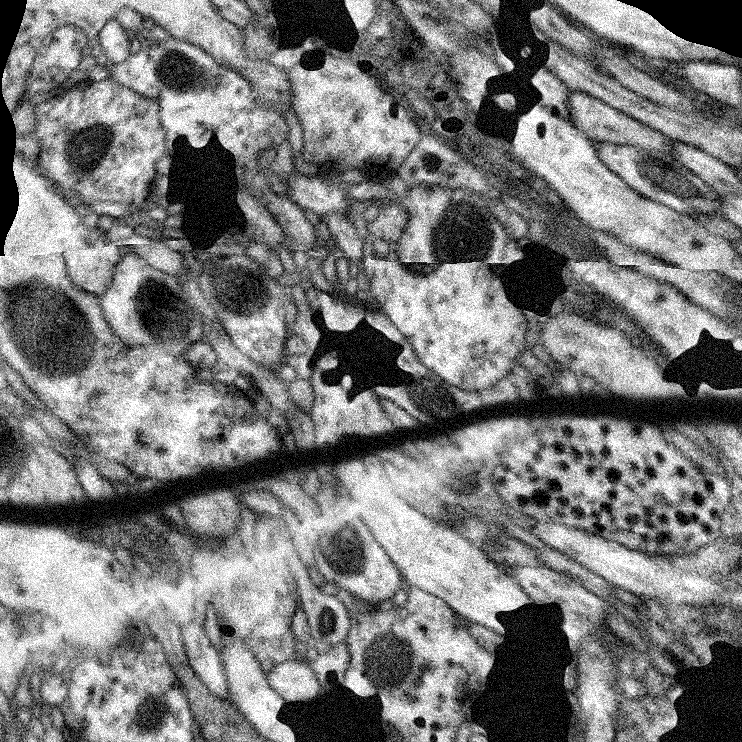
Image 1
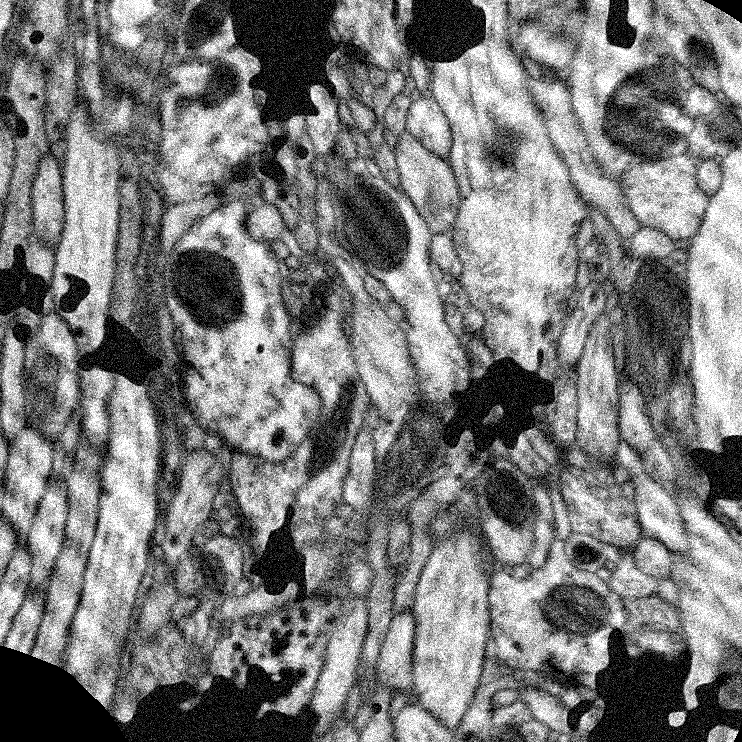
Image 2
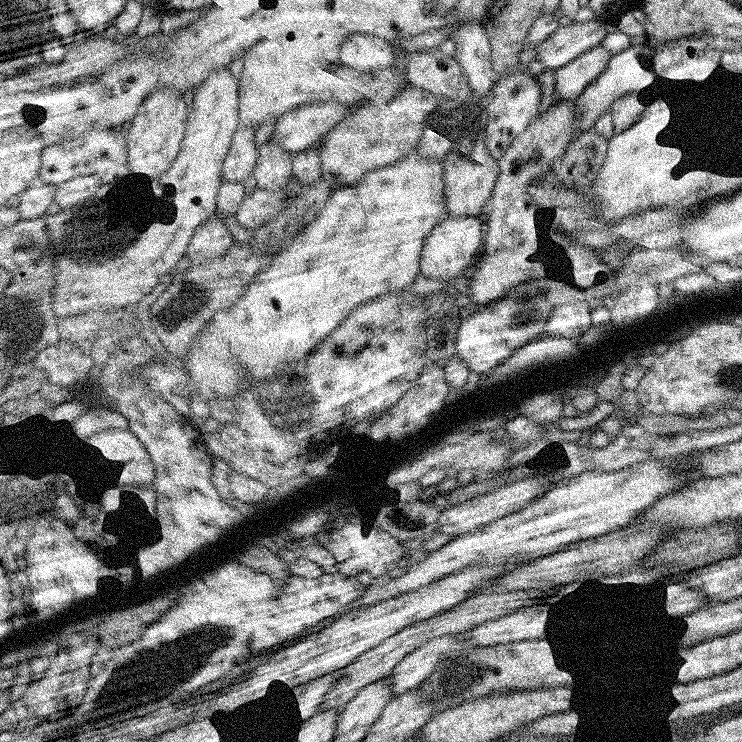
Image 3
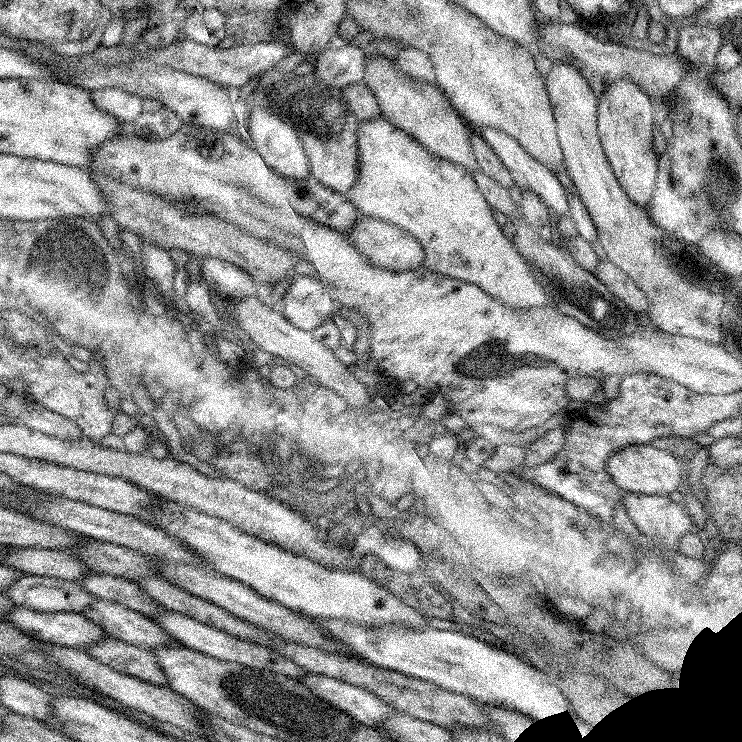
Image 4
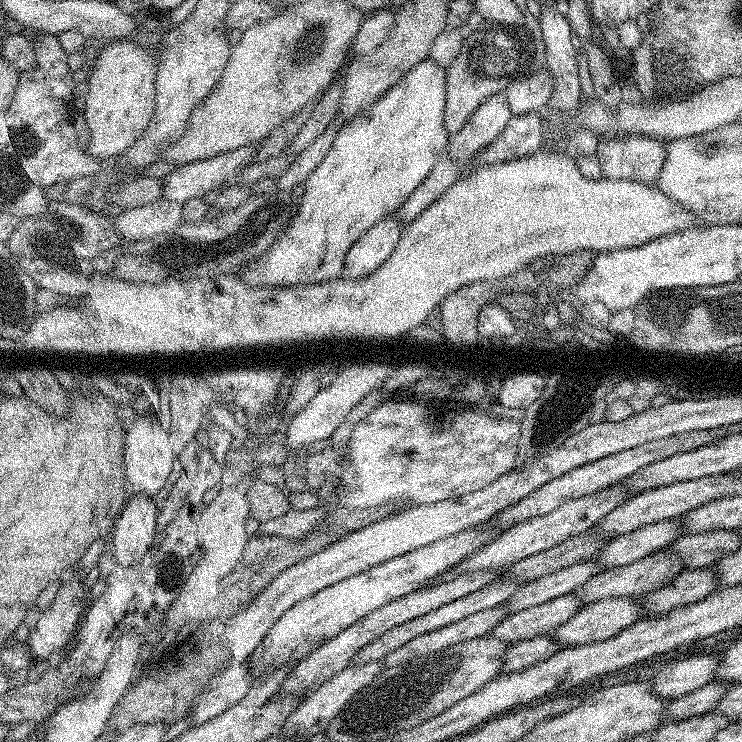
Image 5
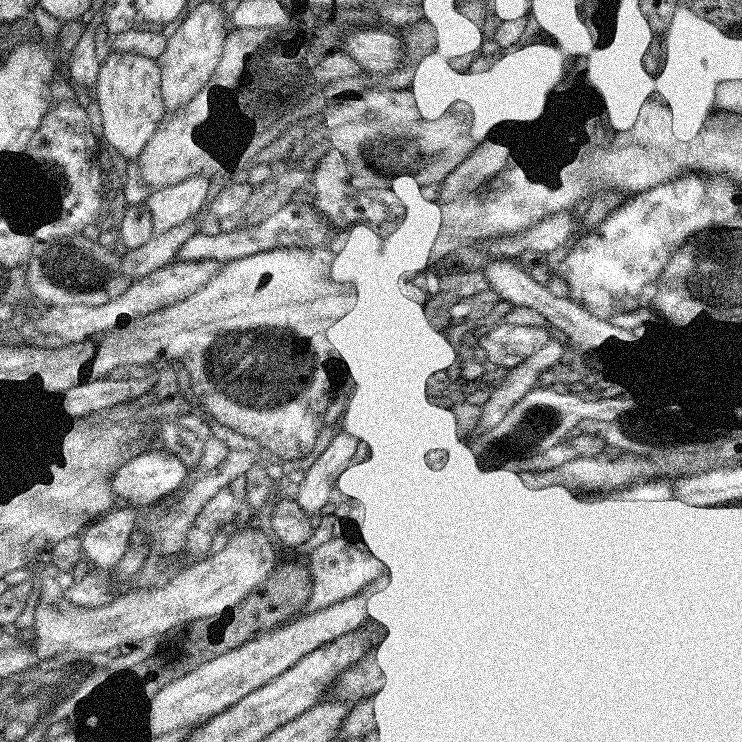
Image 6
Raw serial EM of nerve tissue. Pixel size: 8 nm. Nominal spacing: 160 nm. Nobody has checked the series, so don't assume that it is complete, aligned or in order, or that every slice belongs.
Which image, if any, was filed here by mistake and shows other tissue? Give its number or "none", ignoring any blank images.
none

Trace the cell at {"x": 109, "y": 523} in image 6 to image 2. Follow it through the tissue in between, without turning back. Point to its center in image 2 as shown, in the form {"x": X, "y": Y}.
{"x": 427, "y": 182}

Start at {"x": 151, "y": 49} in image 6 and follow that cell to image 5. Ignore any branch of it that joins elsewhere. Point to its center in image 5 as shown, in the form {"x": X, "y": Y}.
{"x": 97, "y": 17}

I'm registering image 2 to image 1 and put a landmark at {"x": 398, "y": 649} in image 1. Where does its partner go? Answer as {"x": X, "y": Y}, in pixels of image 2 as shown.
{"x": 561, "y": 610}

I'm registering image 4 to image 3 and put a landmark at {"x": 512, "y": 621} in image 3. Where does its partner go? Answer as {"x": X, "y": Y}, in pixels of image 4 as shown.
{"x": 198, "y": 623}

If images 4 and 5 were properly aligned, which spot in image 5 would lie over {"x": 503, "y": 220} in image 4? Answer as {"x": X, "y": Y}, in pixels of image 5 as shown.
{"x": 279, "y": 206}

